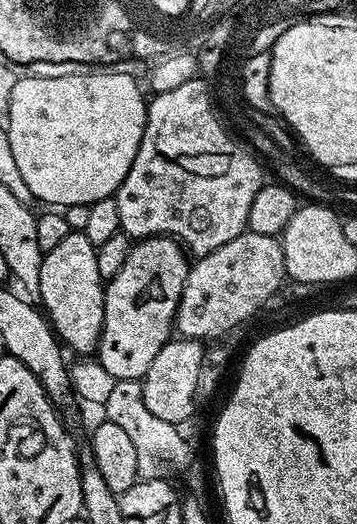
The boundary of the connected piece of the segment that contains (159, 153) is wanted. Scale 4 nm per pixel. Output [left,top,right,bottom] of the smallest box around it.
[114,80,266,256]

